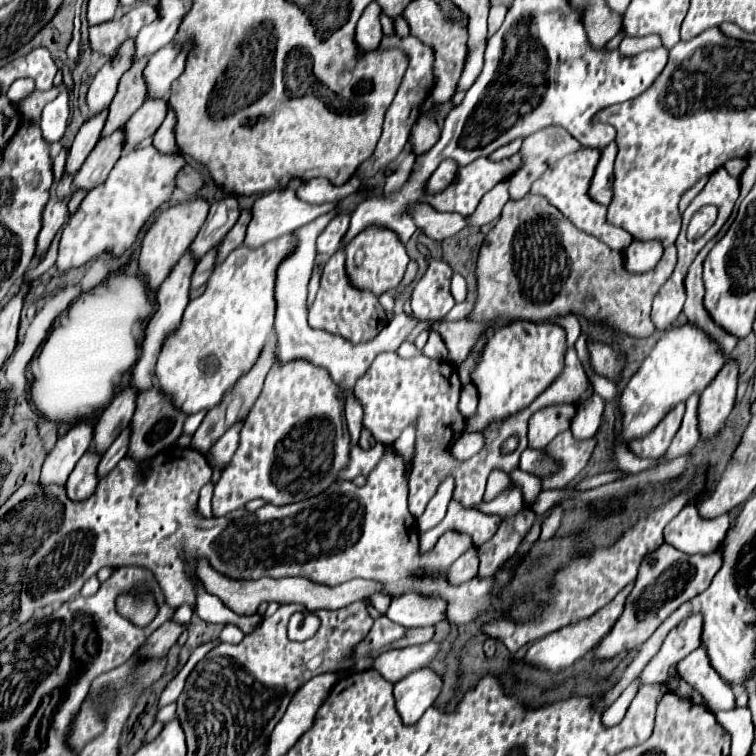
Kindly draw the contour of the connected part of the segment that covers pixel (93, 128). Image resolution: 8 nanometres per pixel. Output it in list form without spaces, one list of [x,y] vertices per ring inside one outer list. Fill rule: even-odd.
[[[104,109],[104,113],[98,113],[94,117],[90,117],[80,127],[80,131],[78,131],[78,135],[76,135],[74,143],[72,143],[72,149],[68,153],[68,159],[66,159],[66,173],[76,173],[82,167],[82,161],[86,161],[90,149],[94,149],[94,145],[100,139],[106,117],[108,117],[108,111]]]

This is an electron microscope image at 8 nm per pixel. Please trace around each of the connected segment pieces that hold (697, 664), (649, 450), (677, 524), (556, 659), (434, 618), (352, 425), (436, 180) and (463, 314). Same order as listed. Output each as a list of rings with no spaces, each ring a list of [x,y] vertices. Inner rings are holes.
[[[702,647],[698,651],[692,651],[688,657],[684,657],[674,669],[680,677],[684,677],[686,683],[690,683],[696,691],[700,691],[700,695],[710,703],[712,709],[720,711],[720,709],[736,707],[734,691],[712,669],[708,655]]]
[[[676,405],[656,427],[654,431],[650,431],[646,437],[642,439],[634,439],[630,441],[628,449],[636,455],[636,457],[644,457],[644,459],[658,459],[666,453],[666,449],[670,447],[672,437],[676,435],[676,431],[680,429],[682,423],[682,415],[684,415],[684,405]]]
[[[686,505],[664,529],[664,543],[694,555],[712,553],[722,545],[730,527],[728,511],[716,519],[702,519],[694,505]]]
[[[634,581],[628,583],[604,609],[600,609],[596,615],[592,615],[590,619],[584,619],[584,621],[578,621],[574,625],[568,625],[564,629],[558,629],[554,633],[550,633],[548,637],[536,641],[530,649],[528,649],[528,659],[534,661],[536,665],[548,669],[548,671],[560,671],[568,665],[572,665],[576,659],[584,657],[592,647],[598,645],[598,641],[602,641],[602,637],[614,627],[614,621],[618,621],[618,617],[622,615],[622,605],[626,603],[626,597],[630,595],[630,589],[634,587]]]
[[[412,589],[402,595],[392,595],[384,617],[408,629],[436,625],[446,619],[446,601]]]
[[[354,393],[346,395],[344,415],[346,415],[348,431],[350,431],[350,443],[358,445],[358,437],[360,437],[360,431],[362,431],[362,405],[358,405],[358,399],[354,397]]]
[[[450,159],[442,161],[442,163],[438,165],[438,169],[434,171],[434,175],[430,177],[426,189],[428,189],[430,193],[438,193],[438,191],[446,189],[446,187],[452,183],[452,179],[454,179],[456,169],[458,169],[458,165],[456,165],[454,161],[450,161]]]
[[[468,301],[458,303],[458,305],[454,305],[454,307],[452,307],[452,311],[450,311],[444,319],[438,321],[456,321],[456,319],[466,319],[466,317],[468,317],[468,313],[470,313],[472,309],[474,309],[474,305],[472,305],[472,303],[468,303]]]

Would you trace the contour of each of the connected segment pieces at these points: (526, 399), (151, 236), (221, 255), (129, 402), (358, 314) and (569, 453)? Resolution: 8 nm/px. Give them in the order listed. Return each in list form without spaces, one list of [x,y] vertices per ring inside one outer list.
[[[516,321],[498,329],[478,355],[474,373],[470,373],[478,389],[478,409],[466,419],[466,433],[484,433],[492,421],[502,421],[526,409],[562,373],[564,351],[566,333],[556,325]]]
[[[200,197],[192,199],[192,201],[184,201],[178,205],[172,205],[170,209],[162,211],[154,223],[150,225],[144,243],[142,243],[142,251],[140,251],[140,271],[148,275],[148,285],[152,289],[158,289],[160,283],[166,279],[166,275],[170,273],[170,269],[176,265],[176,261],[186,253],[186,249],[192,245],[194,237],[198,235],[200,227],[206,221],[208,215],[208,203]]]
[[[242,211],[236,225],[228,231],[228,235],[222,239],[222,243],[218,245],[218,263],[224,261],[228,257],[230,251],[234,251],[236,247],[242,245],[244,235],[246,235],[246,225],[250,223],[250,211]]]
[[[126,385],[120,393],[114,395],[112,403],[102,411],[102,415],[96,421],[92,449],[104,453],[118,437],[118,433],[126,425],[130,425],[130,417],[134,415],[136,409],[136,397],[138,397],[138,389],[132,385]]]
[[[344,251],[334,253],[328,259],[328,263],[324,265],[320,289],[318,289],[316,299],[308,313],[308,325],[312,329],[322,329],[322,331],[340,335],[342,339],[346,339],[354,345],[374,339],[378,335],[378,331],[388,325],[388,317],[386,317],[382,305],[378,303],[378,297],[370,291],[360,291],[350,283],[346,269],[344,269]]]
[[[572,431],[560,433],[546,447],[546,453],[552,455],[554,459],[558,459],[562,469],[552,477],[542,479],[542,487],[544,489],[562,489],[562,487],[566,487],[586,467],[594,447],[596,447],[596,439],[594,437],[582,441],[582,439],[574,439]]]

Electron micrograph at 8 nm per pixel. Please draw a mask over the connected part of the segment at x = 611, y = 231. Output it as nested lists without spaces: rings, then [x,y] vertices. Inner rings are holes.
[[[580,149],[580,153],[576,153],[576,155],[572,153],[572,155],[566,155],[564,159],[560,159],[533,183],[531,193],[546,197],[550,204],[554,205],[564,216],[569,216],[570,221],[578,229],[582,229],[584,233],[594,235],[596,239],[604,241],[610,249],[624,251],[626,245],[630,245],[632,235],[626,229],[608,223],[606,209],[602,205],[598,205],[596,201],[592,201],[590,195],[588,195],[588,188],[594,175],[594,169],[596,169],[596,163],[600,159],[600,151],[592,149],[592,157],[584,157],[582,159],[584,165],[580,165],[580,157],[584,157],[584,149]]]

